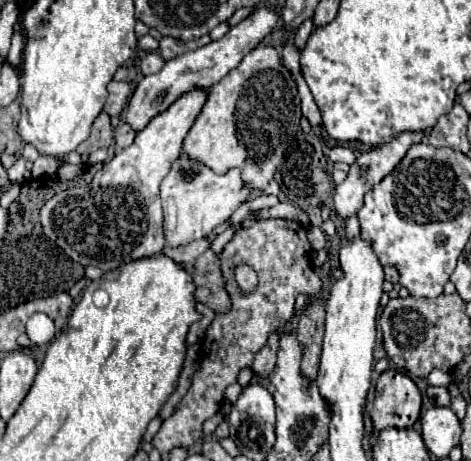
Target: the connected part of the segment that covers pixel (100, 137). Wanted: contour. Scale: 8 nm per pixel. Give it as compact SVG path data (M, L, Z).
M100 112L100 116L94 120L92 134L88 136L88 140L84 140L84 144L80 144L78 152L80 152L80 154L90 154L92 150L108 148L110 144L112 144L112 126L110 126L110 116L108 116L106 112Z

